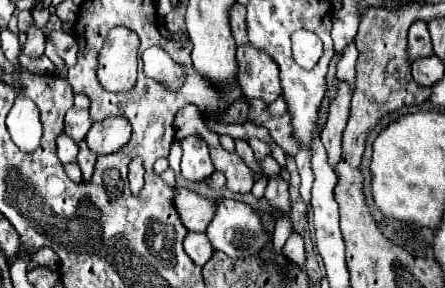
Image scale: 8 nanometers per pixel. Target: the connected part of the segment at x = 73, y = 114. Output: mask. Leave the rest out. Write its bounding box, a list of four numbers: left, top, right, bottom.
[64,108,92,142]

